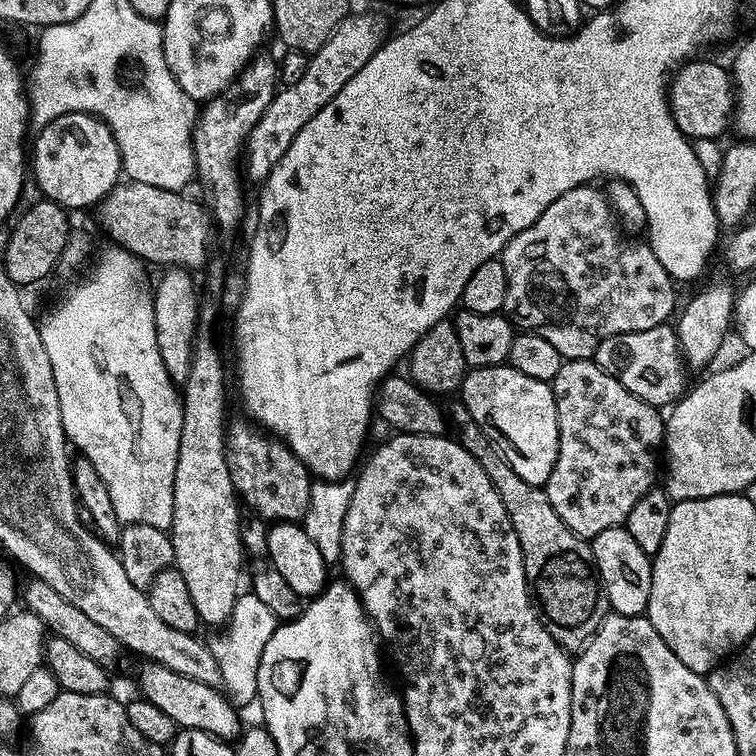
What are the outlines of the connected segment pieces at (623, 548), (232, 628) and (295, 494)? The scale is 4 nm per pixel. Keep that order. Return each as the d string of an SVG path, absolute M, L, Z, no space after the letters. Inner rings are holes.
M627 527L602 530L602 534L591 537L592 553L600 584L604 587L604 598L609 609L618 616L643 616L650 602L653 557L647 556L634 542Z
M248 590L237 595L232 616L221 631L225 632L210 640L214 662L218 662L220 683L232 704L242 706L257 699L258 666L262 662L262 650L266 650L266 642L270 642L276 627L278 627L276 616L270 614L267 606Z
M243 419L231 421L224 434L224 457L237 497L266 522L300 524L310 506L314 483L308 467L277 437L251 419Z

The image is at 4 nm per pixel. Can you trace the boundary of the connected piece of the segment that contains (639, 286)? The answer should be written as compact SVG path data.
M585 186L566 190L562 198L550 202L540 217L503 250L506 270L503 311L508 319L517 329L546 338L564 360L591 360L598 346L614 334L630 334L669 323L678 308L677 281L658 262L648 243L643 239L627 240L623 234L618 217L601 189L599 192L596 186Z

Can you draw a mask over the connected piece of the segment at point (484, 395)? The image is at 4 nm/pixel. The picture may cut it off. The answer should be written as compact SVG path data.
M496 364L493 368L473 368L465 372L459 395L470 418L474 418L474 422L486 430L486 438L498 446L506 462L514 466L515 472L531 484L547 484L550 470L554 470L554 462L558 458L558 406L554 402L551 383L530 378L530 374L522 374L510 366Z

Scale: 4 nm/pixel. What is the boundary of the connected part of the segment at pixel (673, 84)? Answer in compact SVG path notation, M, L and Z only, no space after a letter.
M693 58L680 65L668 85L668 104L676 125L693 141L716 140L724 131L729 131L734 120L738 99L734 91L732 73L727 67L712 60Z

